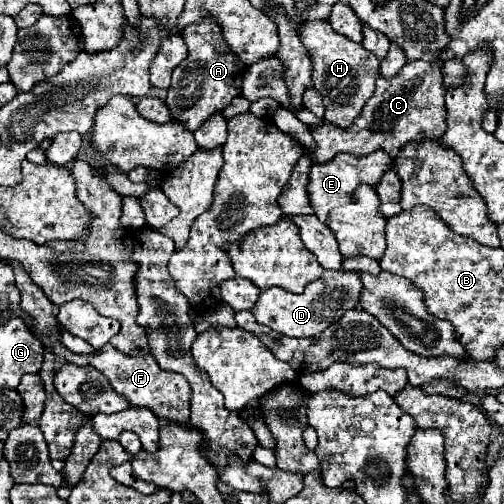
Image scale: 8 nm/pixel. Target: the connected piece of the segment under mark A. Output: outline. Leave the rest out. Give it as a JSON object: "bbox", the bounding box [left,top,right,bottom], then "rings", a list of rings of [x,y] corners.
{"bbox":[167,15,243,131],"rings":[[[205,15],[197,25],[185,27],[181,35],[189,49],[189,55],[173,71],[167,103],[173,119],[181,119],[183,123],[187,123],[187,129],[195,131],[209,115],[225,109],[237,95],[241,95],[243,67],[239,67],[239,57],[229,51],[221,33],[221,25],[215,23],[211,15]]]}

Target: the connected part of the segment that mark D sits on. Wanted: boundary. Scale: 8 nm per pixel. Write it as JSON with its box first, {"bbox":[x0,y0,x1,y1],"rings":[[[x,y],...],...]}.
{"bbox":[253,269,363,337],"rings":[[[325,269],[323,277],[315,279],[305,287],[301,295],[289,293],[281,287],[271,287],[261,291],[257,305],[253,307],[253,315],[261,325],[267,325],[289,337],[313,337],[323,333],[331,323],[345,315],[349,309],[359,307],[363,283],[357,271],[333,271]]]}

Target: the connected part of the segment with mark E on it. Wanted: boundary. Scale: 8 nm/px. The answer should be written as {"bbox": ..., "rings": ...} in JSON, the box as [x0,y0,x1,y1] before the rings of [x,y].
{"bbox":[309,151,393,223],"rings":[[[375,151],[375,153],[363,155],[363,157],[341,153],[341,155],[335,155],[331,161],[321,163],[319,167],[313,165],[311,167],[311,175],[309,175],[309,199],[311,199],[311,207],[313,207],[315,215],[319,217],[319,221],[327,223],[331,209],[351,203],[353,193],[355,193],[355,189],[359,185],[365,183],[369,187],[377,187],[381,177],[391,167],[393,167],[393,159],[385,151]]]}

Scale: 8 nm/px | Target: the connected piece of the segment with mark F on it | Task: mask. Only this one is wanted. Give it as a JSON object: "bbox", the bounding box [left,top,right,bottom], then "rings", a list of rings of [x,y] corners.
{"bbox":[39,337,189,421],"rings":[[[39,337],[45,345],[51,345],[55,349],[55,353],[59,357],[65,357],[67,361],[71,363],[77,363],[77,365],[93,365],[95,369],[103,371],[111,385],[129,399],[129,403],[133,407],[149,407],[157,417],[161,419],[171,419],[171,421],[187,421],[189,417],[189,387],[187,387],[187,381],[179,375],[179,373],[173,373],[173,371],[163,371],[155,359],[151,355],[147,357],[127,357],[123,355],[121,351],[117,351],[113,345],[105,345],[99,355],[87,355],[87,357],[79,357],[79,355],[73,355],[69,353],[61,343],[51,343],[49,339],[43,339]]]}

